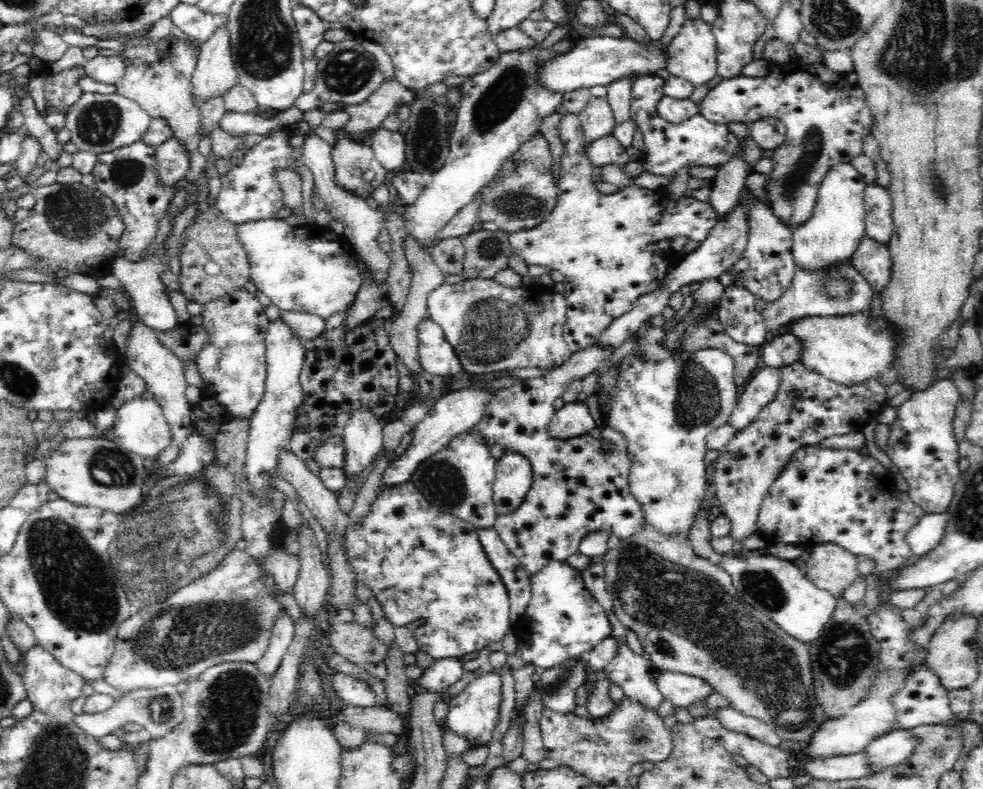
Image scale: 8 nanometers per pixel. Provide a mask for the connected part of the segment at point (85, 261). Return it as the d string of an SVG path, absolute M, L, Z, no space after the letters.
M56 181L50 186L34 187L32 193L35 198L34 206L29 210L27 218L14 224L11 236L12 244L25 250L34 259L30 269L54 278L63 269L71 274L92 277L110 275L112 261L121 255L118 242L125 228L124 219L114 207L114 201L98 191L95 185L85 186L81 182L62 184Z

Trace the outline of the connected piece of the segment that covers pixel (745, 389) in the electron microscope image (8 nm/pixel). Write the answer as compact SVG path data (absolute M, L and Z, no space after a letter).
M761 365L753 373L751 380L741 387L737 408L734 408L730 415L728 424L736 428L736 432L744 430L774 400L779 390L778 386L780 386L780 369Z

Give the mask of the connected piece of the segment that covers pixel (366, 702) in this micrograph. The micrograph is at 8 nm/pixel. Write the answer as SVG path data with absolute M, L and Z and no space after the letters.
M337 672L333 675L331 684L344 705L354 707L376 705L376 693L370 689L368 681Z

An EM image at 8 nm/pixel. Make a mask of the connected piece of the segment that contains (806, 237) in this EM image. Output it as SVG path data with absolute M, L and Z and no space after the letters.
M851 162L834 164L824 176L817 194L817 203L812 211L812 216L804 224L796 227L792 235L792 257L796 267L804 271L818 271L819 269L828 272L832 266L837 267L843 261L851 261L858 244L865 236L865 200L864 193L866 183L861 179L859 172L852 166Z

